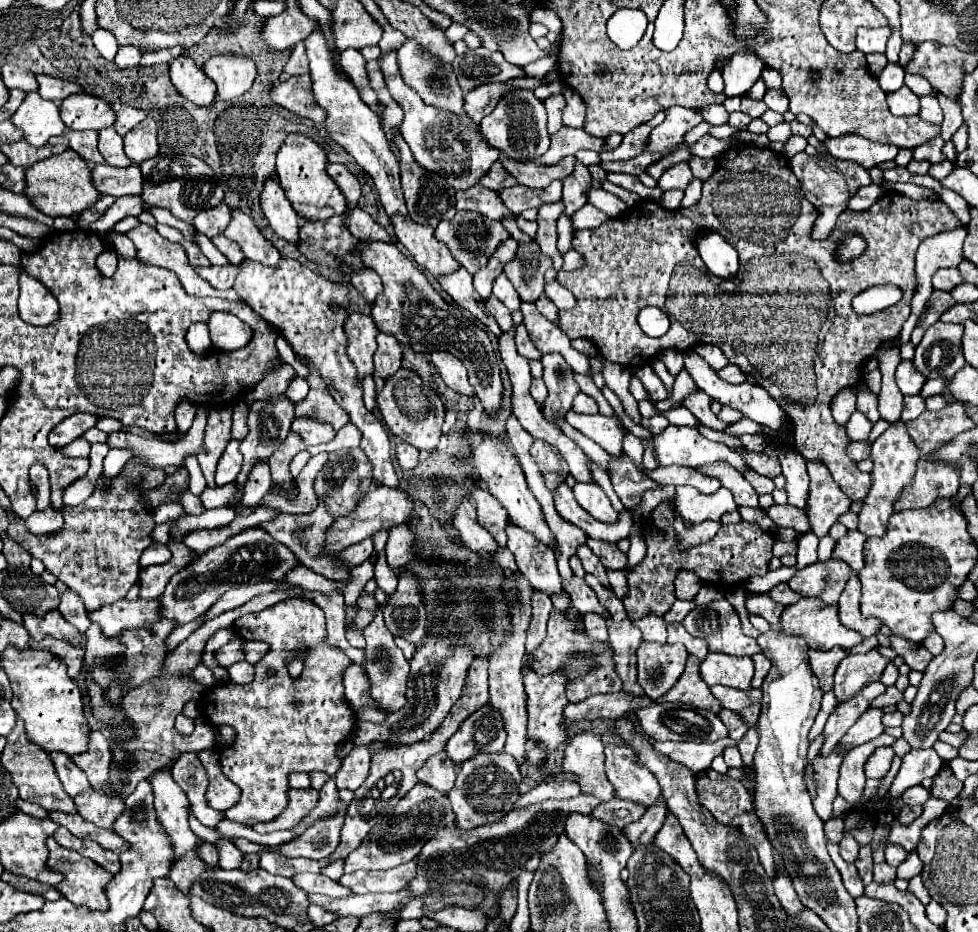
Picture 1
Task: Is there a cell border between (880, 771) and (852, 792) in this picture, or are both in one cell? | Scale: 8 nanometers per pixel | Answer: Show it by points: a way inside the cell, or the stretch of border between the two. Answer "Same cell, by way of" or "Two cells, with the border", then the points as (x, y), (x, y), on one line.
Two cells, with the border (866, 779), (864, 765), (869, 756), (877, 748), (889, 747), (891, 745)

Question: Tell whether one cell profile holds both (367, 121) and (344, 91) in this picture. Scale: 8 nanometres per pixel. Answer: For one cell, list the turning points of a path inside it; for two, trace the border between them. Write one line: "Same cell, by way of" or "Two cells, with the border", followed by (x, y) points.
Same cell, by way of (357, 105)

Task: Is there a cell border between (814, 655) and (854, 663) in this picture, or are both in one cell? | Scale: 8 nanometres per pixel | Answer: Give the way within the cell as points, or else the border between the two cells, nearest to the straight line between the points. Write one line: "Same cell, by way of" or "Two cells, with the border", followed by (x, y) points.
Two cells, with the border (832, 691), (836, 669), (839, 667), (841, 660), (843, 660), (845, 656), (848, 656), (848, 653), (850, 651)

